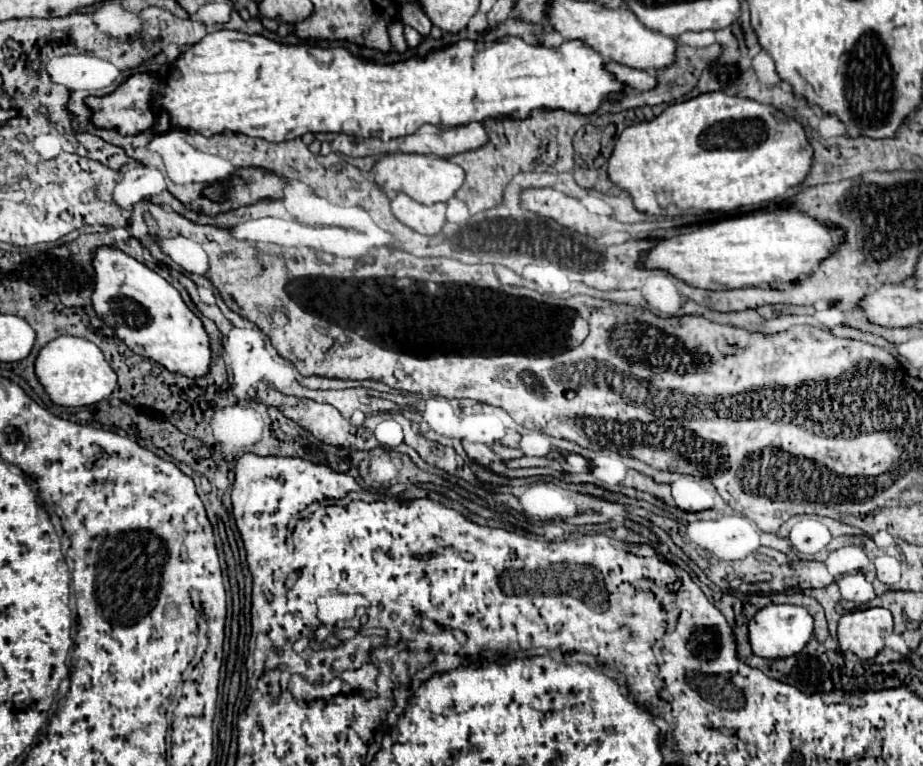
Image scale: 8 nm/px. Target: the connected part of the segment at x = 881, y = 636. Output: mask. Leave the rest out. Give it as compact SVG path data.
M887 609L851 611L839 619L837 637L843 653L853 653L859 659L873 659L893 633L893 617Z

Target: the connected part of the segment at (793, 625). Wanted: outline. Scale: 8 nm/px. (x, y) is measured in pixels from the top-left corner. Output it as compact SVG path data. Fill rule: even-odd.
M767 605L749 619L749 645L753 655L763 659L785 659L797 655L813 635L813 619L799 605Z

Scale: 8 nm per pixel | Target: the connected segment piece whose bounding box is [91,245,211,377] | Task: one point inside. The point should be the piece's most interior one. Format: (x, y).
(147, 313)

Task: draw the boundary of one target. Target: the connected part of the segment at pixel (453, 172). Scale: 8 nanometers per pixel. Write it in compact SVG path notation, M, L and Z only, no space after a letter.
M393 153L379 159L379 163L373 167L373 179L387 193L405 193L417 203L433 205L433 203L445 203L457 193L457 189L465 181L465 171L459 165L451 163L449 159L437 155Z

